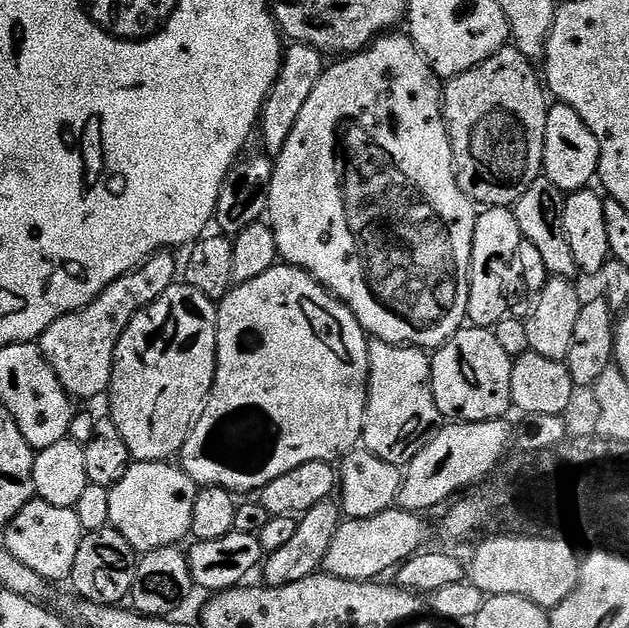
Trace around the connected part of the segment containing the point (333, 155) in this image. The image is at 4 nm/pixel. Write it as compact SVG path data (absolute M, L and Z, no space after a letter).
M381 35L372 42L366 49L361 49L359 53L345 56L337 65L329 64L325 68L322 79L318 79L318 87L314 87L310 99L306 99L306 104L302 107L302 115L298 115L298 123L294 123L294 131L290 131L290 139L286 139L286 147L282 147L279 157L275 158L272 171L272 182L268 188L268 212L266 214L267 224L272 226L272 234L276 240L276 251L281 262L294 265L298 269L309 273L315 281L319 281L324 288L330 290L340 301L346 302L350 311L358 319L358 323L364 328L364 332L369 338L385 341L391 345L414 345L418 349L425 351L435 351L441 345L445 345L450 338L457 333L465 324L468 316L468 272L472 262L472 240L474 239L474 227L478 216L478 206L462 191L462 187L456 178L456 161L452 157L452 140L448 134L448 122L444 119L444 94L442 92L441 78L428 65L423 55L420 54L416 44L412 42L411 36L392 37L396 35Z

